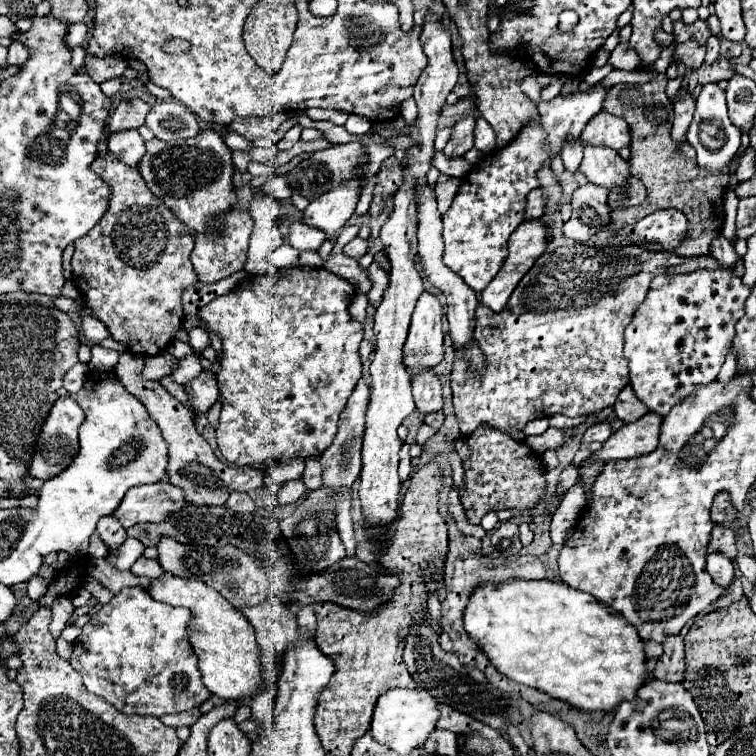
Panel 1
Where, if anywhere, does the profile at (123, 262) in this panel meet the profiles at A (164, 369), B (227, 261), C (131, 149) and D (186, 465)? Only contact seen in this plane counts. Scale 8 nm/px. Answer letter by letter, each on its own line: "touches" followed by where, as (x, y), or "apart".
A: touches (155, 354)
B: touches (192, 263)
C: touches (119, 160)
D: touches (135, 354)

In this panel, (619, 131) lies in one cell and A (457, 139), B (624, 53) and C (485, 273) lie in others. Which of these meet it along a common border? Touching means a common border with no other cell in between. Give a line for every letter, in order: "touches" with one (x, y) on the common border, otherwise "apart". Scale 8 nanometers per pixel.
A: apart
B: apart
C: touches (587, 122)

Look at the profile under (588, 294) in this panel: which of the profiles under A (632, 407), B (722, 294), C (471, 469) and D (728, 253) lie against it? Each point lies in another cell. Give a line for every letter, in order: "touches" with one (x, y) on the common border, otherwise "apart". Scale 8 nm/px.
A: touches (619, 393)
B: touches (643, 301)
C: touches (490, 426)
D: touches (717, 259)

